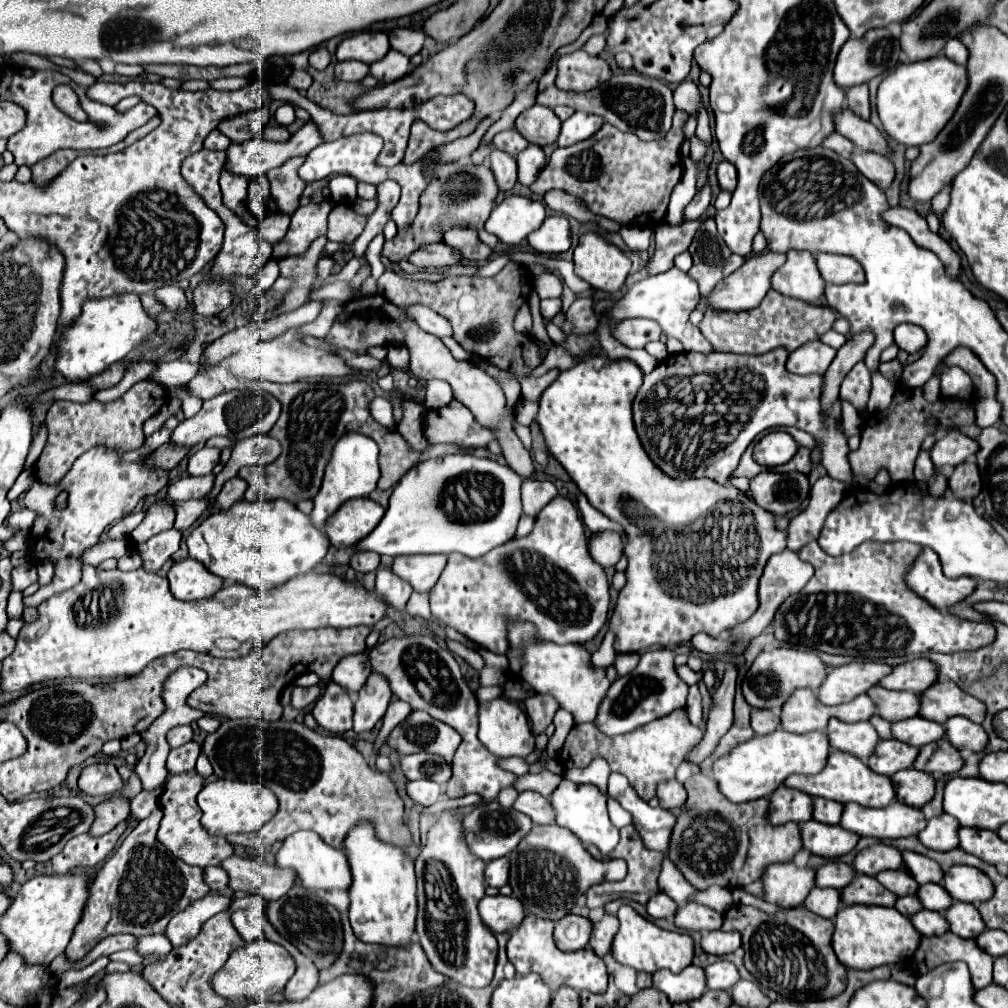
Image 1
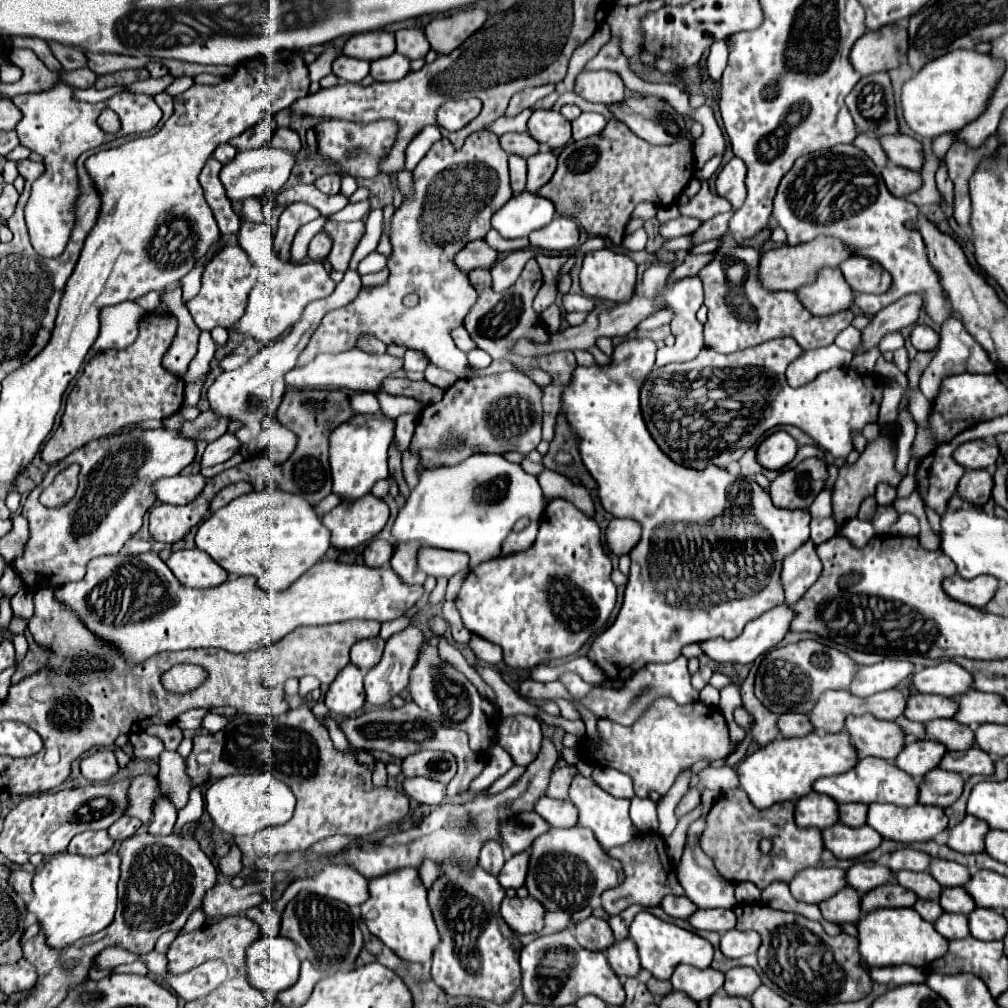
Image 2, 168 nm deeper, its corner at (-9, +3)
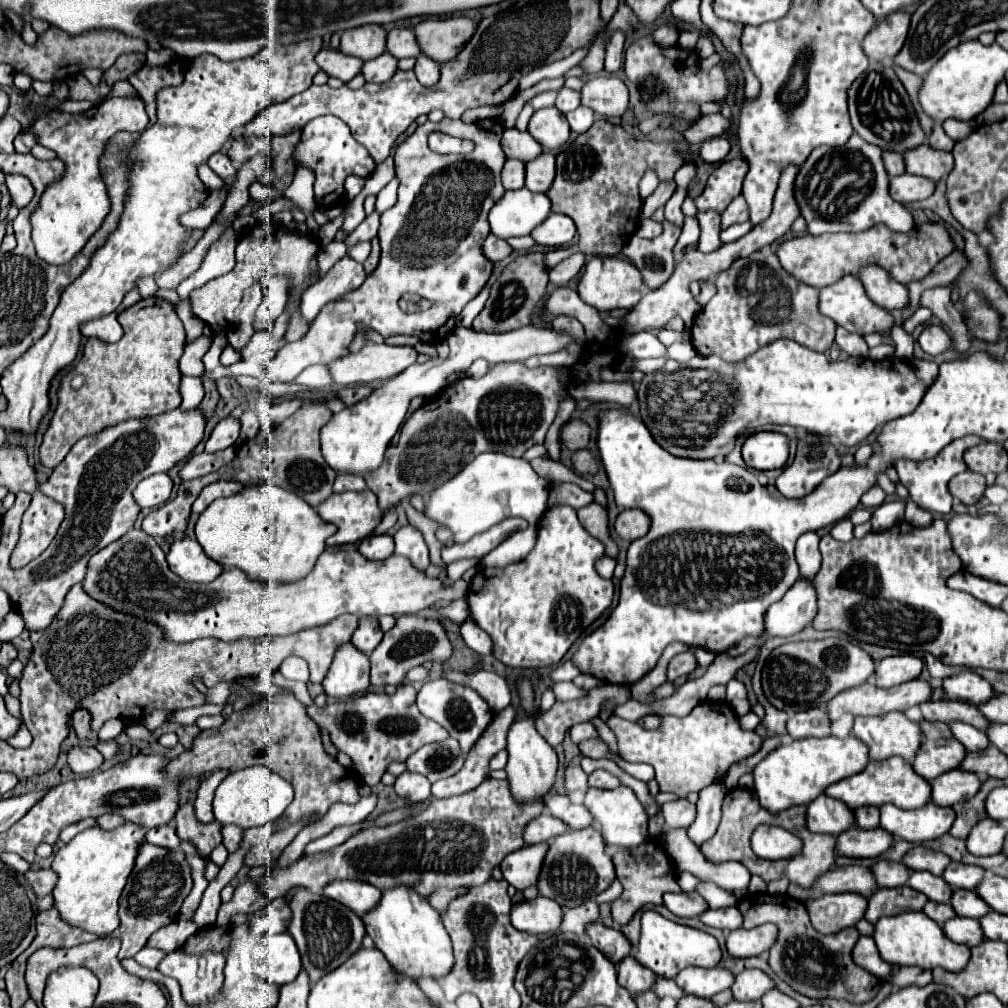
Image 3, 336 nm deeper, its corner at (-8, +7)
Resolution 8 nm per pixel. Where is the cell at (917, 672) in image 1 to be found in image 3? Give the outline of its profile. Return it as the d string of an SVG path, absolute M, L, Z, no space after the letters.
M966 669L954 677L946 677L942 681L942 687L944 687L948 699L966 701L972 705L980 705L980 703L986 703L988 699L996 697L996 691L992 689L992 685L970 669Z

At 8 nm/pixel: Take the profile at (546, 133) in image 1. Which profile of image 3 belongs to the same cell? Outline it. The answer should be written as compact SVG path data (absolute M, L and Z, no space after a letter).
M548 107L548 109L540 109L532 115L528 133L544 149L558 149L568 141L570 127L568 127L566 117L556 107Z

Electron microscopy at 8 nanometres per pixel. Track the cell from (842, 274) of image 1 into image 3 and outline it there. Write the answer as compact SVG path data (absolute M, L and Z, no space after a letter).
M878 265L864 267L858 273L858 279L862 281L868 297L878 305L888 311L906 311L910 305L908 299L908 289L898 283L894 277L890 277L884 269Z

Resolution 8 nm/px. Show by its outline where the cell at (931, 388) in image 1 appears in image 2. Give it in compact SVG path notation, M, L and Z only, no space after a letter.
M951 317L945 327L941 327L941 341L939 341L939 351L937 355L933 357L933 361L927 365L927 369L923 371L921 375L921 381L919 381L919 389L921 393L927 397L932 404L939 393L939 387L941 387L941 381L947 376L970 372L970 373L995 373L997 371L997 365L991 361L989 353L975 341L975 337L963 327L961 319L957 317Z

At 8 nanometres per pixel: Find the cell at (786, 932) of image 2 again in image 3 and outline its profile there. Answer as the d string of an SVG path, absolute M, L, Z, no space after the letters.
M748 895L742 901L738 901L738 909L744 915L744 929L752 929L762 923L774 923L778 927L778 939L776 945L770 949L768 963L772 971L782 981L786 981L794 991L812 999L832 997L850 1001L854 1005L868 1003L878 995L882 981L866 969L858 967L850 957L852 947L860 937L856 927L844 929L836 935L816 933L816 929L812 929L804 903L790 895Z

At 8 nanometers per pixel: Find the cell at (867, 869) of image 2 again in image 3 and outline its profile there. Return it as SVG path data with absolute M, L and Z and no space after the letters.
M878 861L872 867L878 887L902 887L908 883L910 869L904 863L894 863L894 861Z

